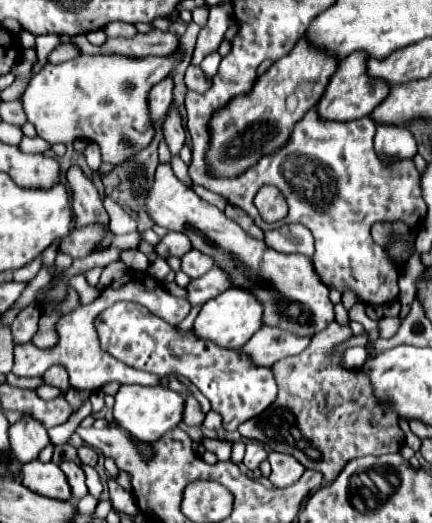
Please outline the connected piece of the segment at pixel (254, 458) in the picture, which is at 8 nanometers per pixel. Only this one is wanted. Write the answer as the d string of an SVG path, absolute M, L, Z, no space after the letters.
M248 441L248 443L246 443L246 457L244 457L242 463L244 463L248 469L256 469L256 467L260 467L260 463L262 463L264 459L268 459L266 449L264 449L258 441Z

